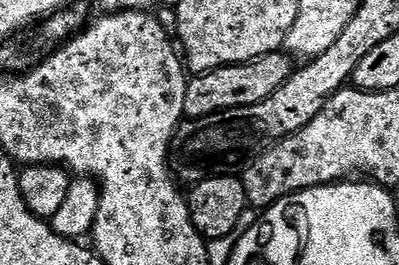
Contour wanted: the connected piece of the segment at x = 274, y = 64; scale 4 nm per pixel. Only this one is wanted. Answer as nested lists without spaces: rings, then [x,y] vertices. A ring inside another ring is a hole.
[[[279,52],[261,56],[245,64],[231,64],[193,75],[186,90],[185,117],[201,120],[203,116],[213,115],[215,112],[228,112],[231,108],[250,106],[270,98],[270,94],[279,90],[292,74],[294,65],[291,62],[293,63],[289,55]]]

